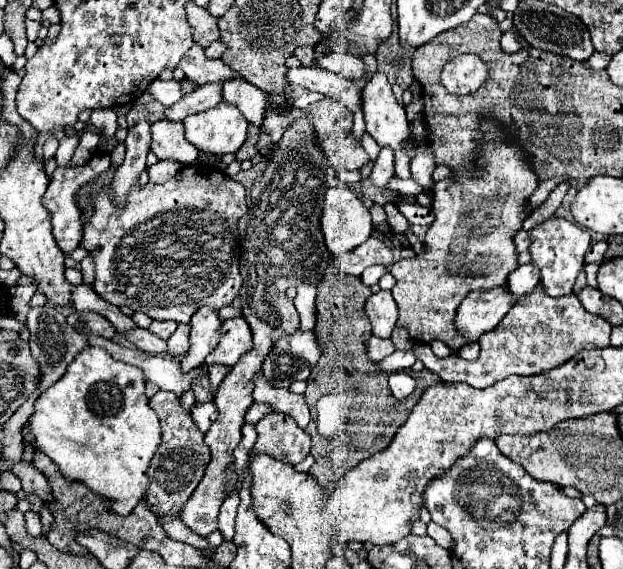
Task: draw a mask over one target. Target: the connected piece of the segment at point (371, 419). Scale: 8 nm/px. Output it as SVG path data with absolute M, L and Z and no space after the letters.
M334 262L328 266L330 268L326 268L322 284L318 284L316 296L318 320L314 334L322 348L322 356L310 372L304 396L312 412L306 432L312 438L312 454L316 458L316 464L310 468L310 476L330 492L340 486L340 478L344 478L358 460L384 450L410 416L422 392L442 380L427 369L413 373L414 378L419 376L414 394L406 400L396 400L388 388L388 374L372 372L370 368L374 368L374 362L366 356L366 340L372 336L372 328L364 312L364 302L372 294L370 288L364 286L360 278L338 272Z

